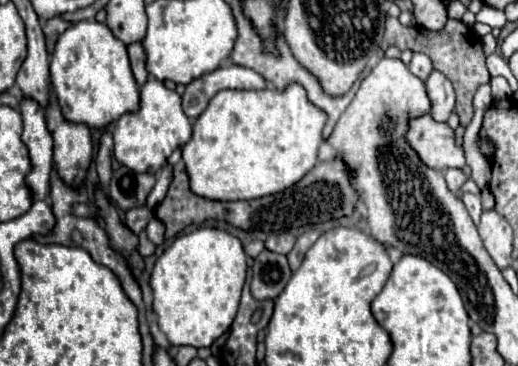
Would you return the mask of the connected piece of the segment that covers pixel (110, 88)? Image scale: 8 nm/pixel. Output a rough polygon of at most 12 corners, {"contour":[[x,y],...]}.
{"contour":[[106,23],[58,37],[50,83],[70,123],[106,129],[140,105]]}

